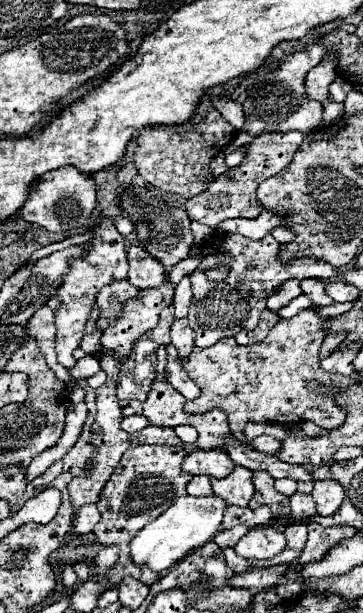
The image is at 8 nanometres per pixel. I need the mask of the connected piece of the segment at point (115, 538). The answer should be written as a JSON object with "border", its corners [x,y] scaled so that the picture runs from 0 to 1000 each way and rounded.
{"border":[[[380,726],[353,732],[325,762],[314,765],[309,778],[298,781],[275,817],[270,817],[270,834],[281,840],[275,853],[259,860],[259,873],[281,889],[331,889],[331,915],[325,925],[309,931],[303,945],[314,951],[331,951],[336,941],[364,938],[386,948],[397,948],[402,954],[419,954],[424,948],[435,948],[435,938],[408,931],[408,928],[386,928],[375,925],[358,909],[353,909],[353,883],[413,850],[424,850],[435,840],[452,837],[452,830],[463,830],[485,811],[512,808],[512,788],[529,781],[523,772],[507,772],[496,765],[496,755],[512,742],[512,732],[501,729],[463,729],[463,726]]]}

